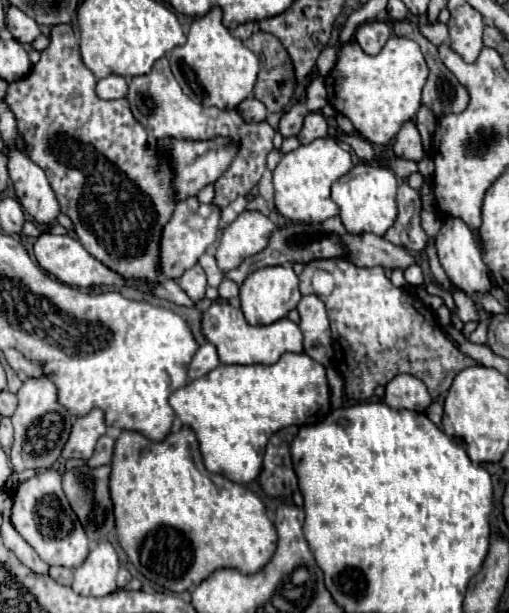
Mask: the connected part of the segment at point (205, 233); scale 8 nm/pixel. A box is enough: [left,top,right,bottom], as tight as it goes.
[158,198,220,280]

